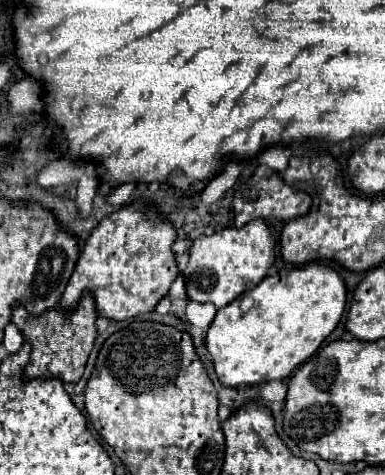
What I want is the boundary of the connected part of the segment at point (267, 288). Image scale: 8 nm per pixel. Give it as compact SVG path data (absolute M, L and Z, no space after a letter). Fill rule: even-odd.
M306 264L266 276L254 290L247 290L236 300L219 309L214 322L210 324L210 330L206 334L206 346L210 350L218 380L224 386L240 386L290 378L290 374L300 364L304 364L338 326L344 310L346 310L346 284L332 266ZM245 294L254 298L254 306L248 312L242 312L240 308L241 298Z

